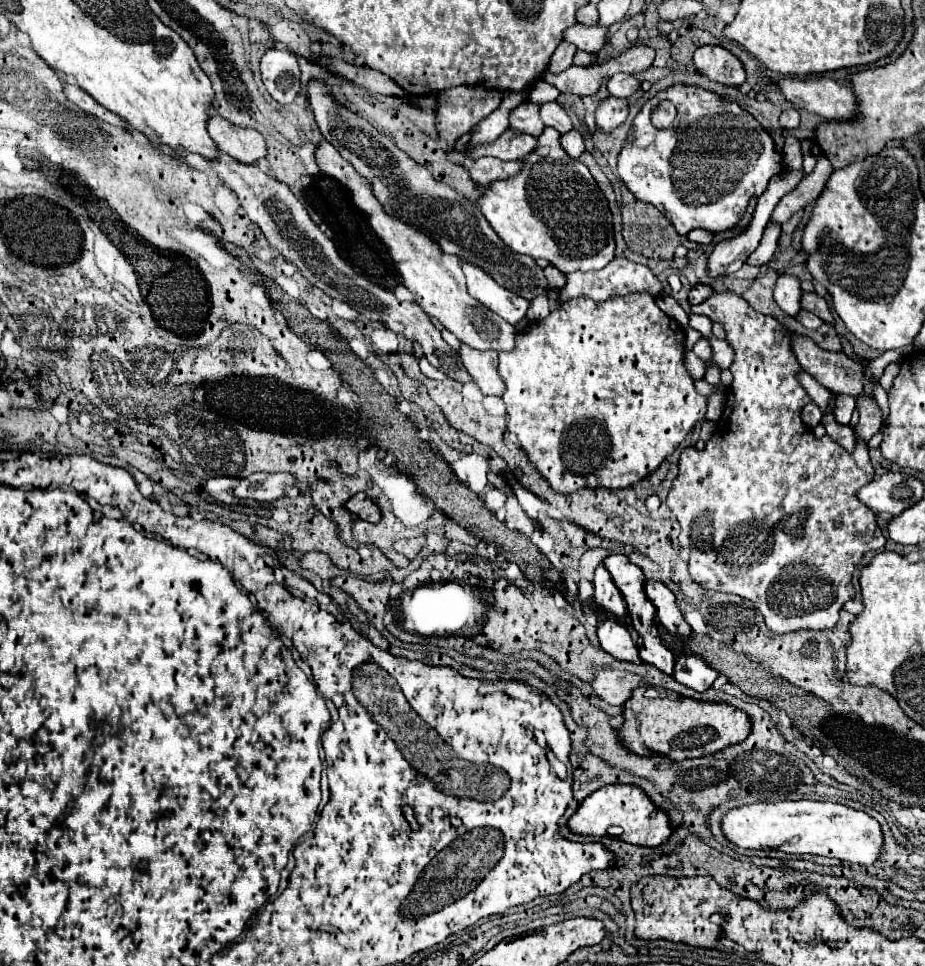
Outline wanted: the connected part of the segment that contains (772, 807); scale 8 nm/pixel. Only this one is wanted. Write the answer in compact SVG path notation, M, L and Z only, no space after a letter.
M780 800L780 802L746 804L728 810L722 816L720 826L726 840L730 840L740 848L752 848L752 850L774 848L788 854L830 856L860 866L870 866L882 852L880 824L864 812L834 802Z

